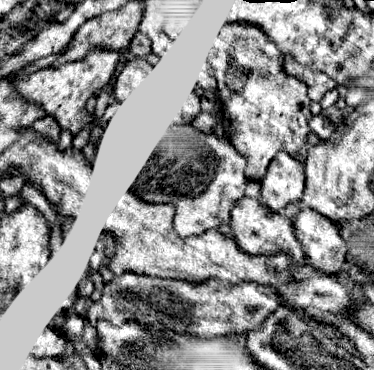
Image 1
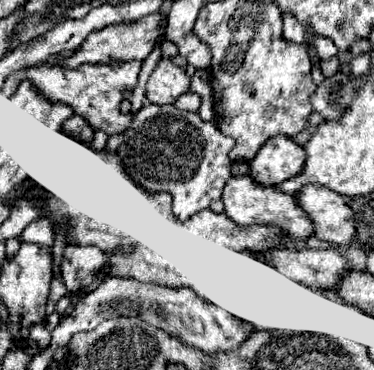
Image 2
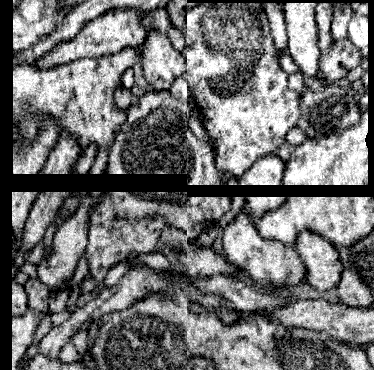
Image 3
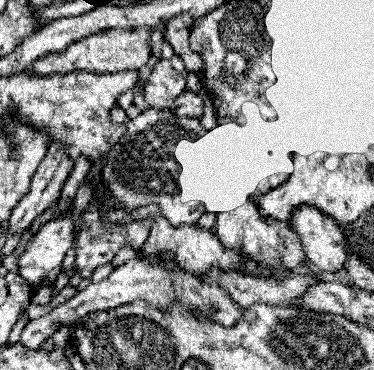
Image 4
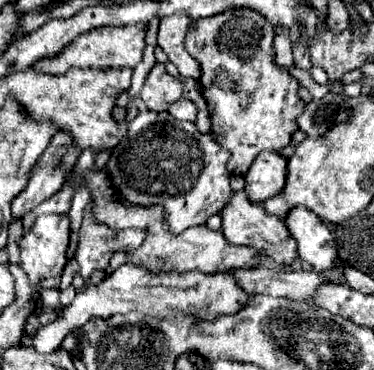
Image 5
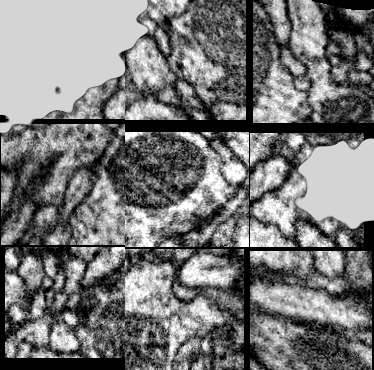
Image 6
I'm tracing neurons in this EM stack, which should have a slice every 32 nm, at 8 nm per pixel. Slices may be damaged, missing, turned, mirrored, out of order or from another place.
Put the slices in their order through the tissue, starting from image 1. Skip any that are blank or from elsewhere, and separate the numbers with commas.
1, 2, 5, 4, 3, 6

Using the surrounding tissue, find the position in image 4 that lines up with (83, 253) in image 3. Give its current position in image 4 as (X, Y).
(69, 250)

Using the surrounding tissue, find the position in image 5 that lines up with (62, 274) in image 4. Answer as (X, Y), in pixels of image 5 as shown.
(65, 272)

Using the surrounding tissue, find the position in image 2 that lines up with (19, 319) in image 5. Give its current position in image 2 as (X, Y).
(2, 351)

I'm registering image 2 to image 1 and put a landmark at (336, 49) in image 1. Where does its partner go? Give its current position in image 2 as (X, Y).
(334, 11)

